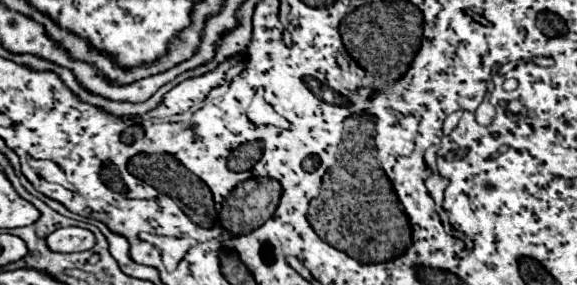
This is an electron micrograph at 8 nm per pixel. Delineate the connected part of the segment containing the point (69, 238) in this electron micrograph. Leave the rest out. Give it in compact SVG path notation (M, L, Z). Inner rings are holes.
M65 227L57 229L47 237L47 245L59 253L75 253L87 251L95 245L95 235L89 229L81 227Z

